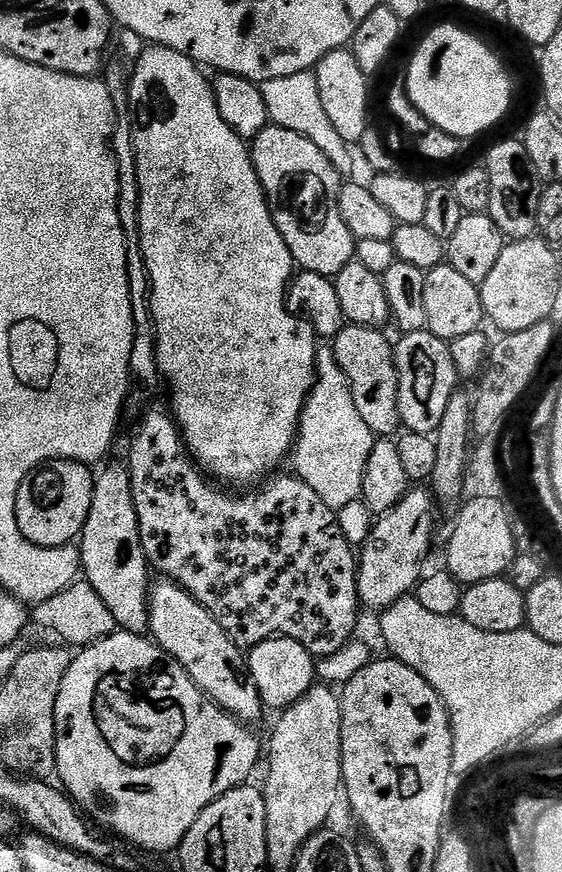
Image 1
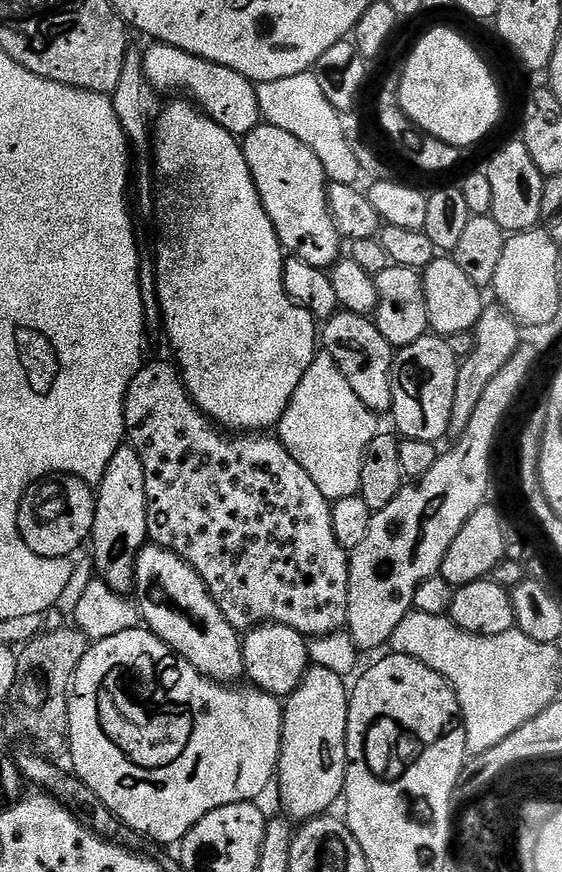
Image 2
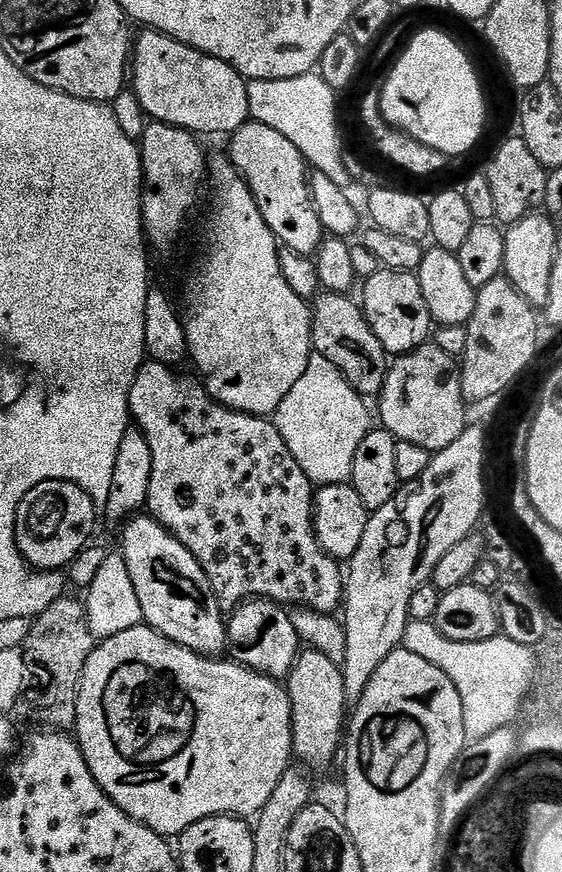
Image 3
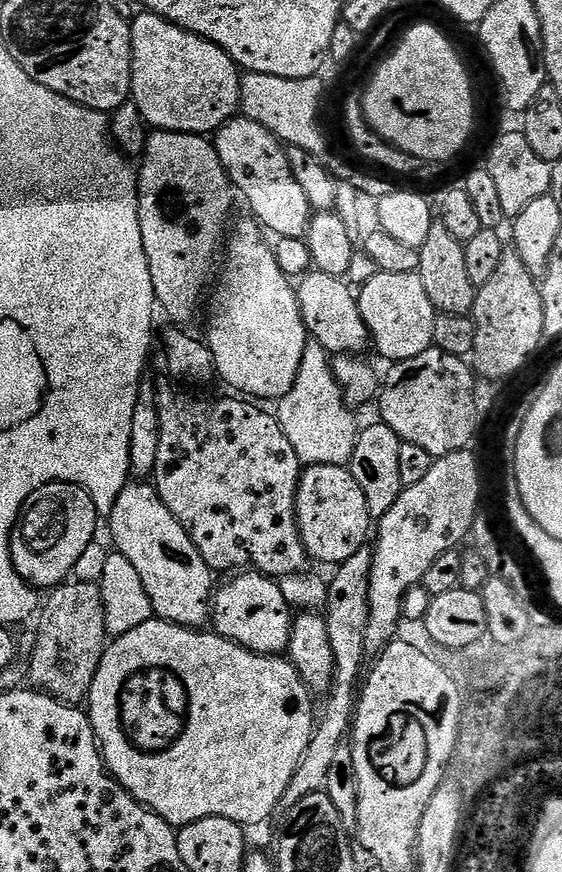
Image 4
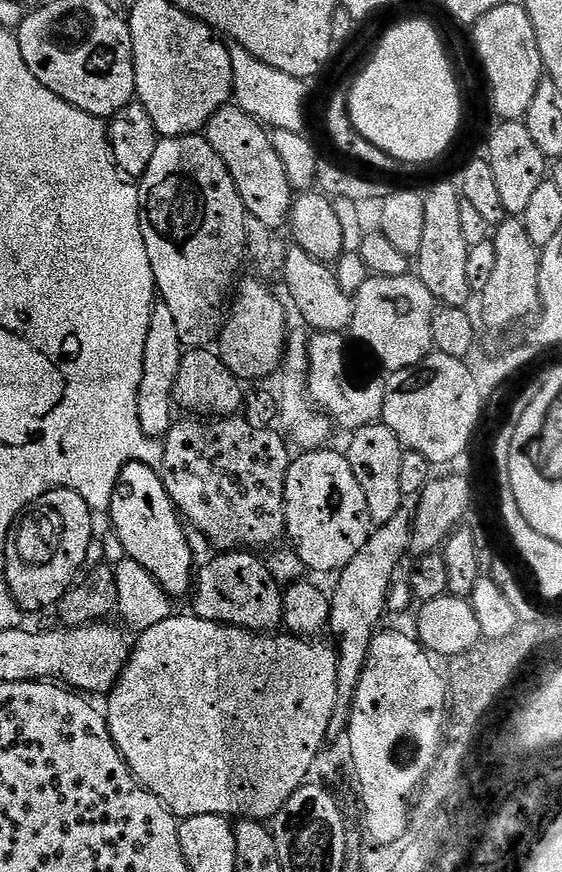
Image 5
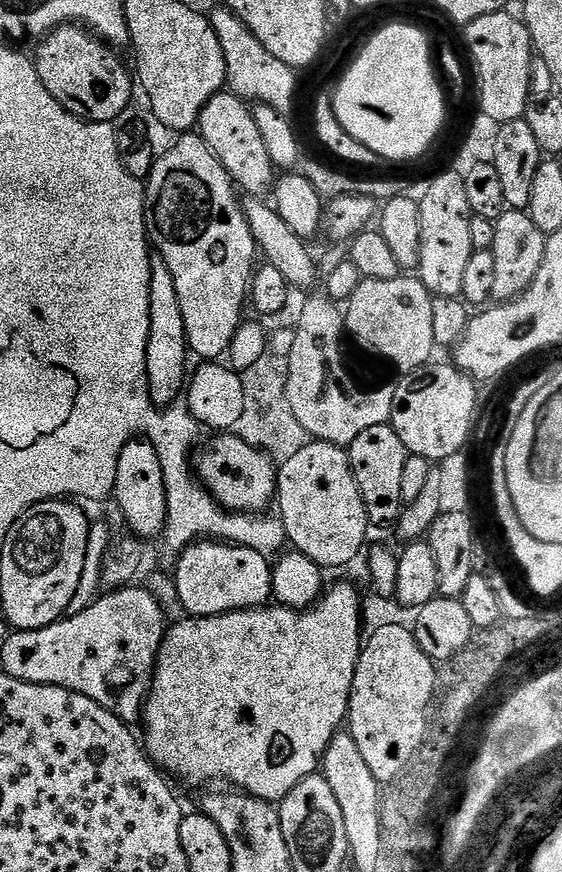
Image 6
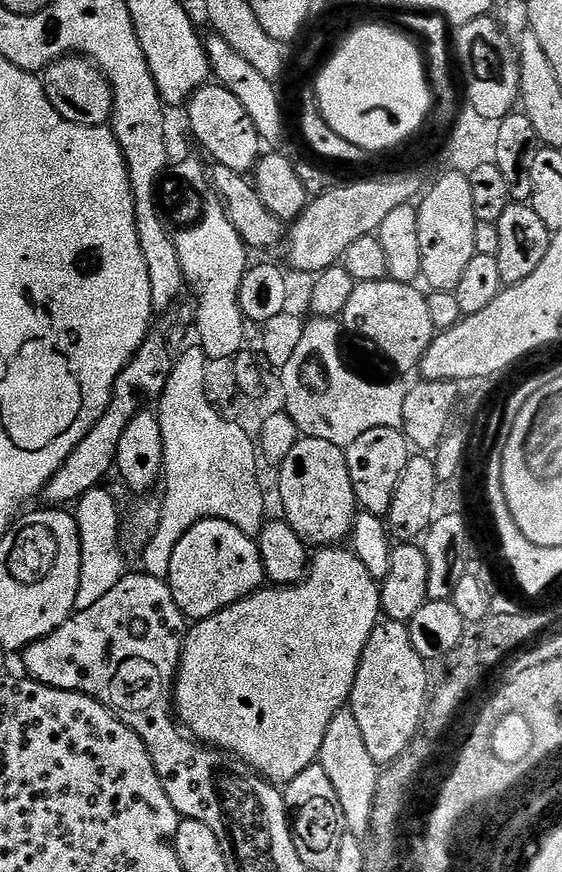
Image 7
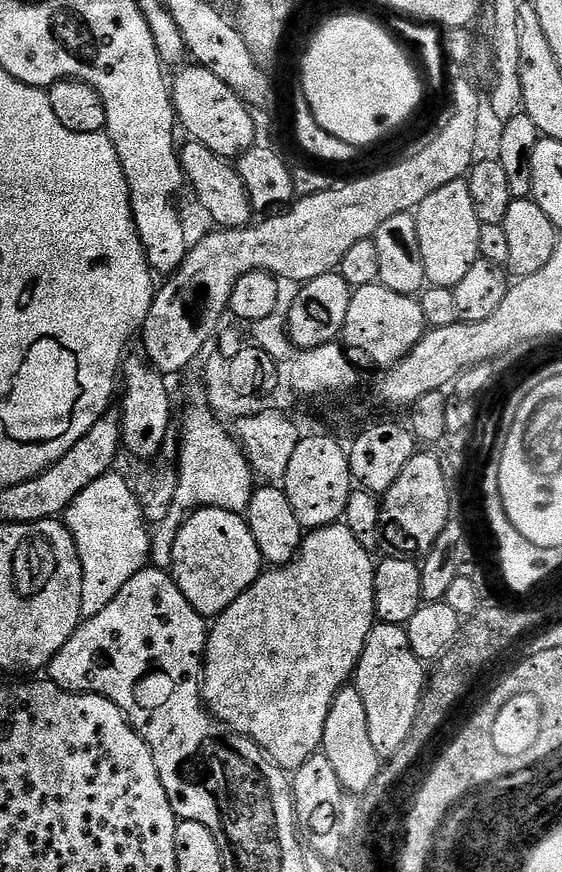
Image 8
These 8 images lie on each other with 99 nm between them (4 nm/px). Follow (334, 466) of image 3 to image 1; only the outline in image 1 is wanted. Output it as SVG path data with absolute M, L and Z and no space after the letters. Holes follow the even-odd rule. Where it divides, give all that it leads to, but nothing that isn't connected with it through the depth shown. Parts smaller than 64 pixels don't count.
M331 347L316 348L315 365L316 380L300 415L300 431L290 460L296 463L295 475L311 486L326 506L339 510L363 497L366 462L370 462L370 450L374 450L378 438L366 426L362 414L358 414L350 382Z

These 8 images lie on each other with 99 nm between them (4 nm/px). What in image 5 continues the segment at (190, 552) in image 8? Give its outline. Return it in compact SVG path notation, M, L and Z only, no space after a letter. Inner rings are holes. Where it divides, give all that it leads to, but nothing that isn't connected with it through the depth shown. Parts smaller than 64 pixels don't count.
M228 550L216 554L201 572L199 569L195 577L191 611L203 620L233 624L235 628L247 628L249 632L268 634L279 629L282 624L284 593L267 563L256 556L259 555L248 550Z

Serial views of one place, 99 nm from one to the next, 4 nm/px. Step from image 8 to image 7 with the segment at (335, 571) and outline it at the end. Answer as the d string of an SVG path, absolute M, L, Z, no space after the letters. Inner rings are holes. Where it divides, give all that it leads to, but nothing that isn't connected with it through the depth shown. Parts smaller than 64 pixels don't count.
M324 546L315 553L308 569L308 575L298 584L287 586L264 586L247 596L244 600L226 606L222 611L215 612L210 618L197 620L187 629L184 637L184 649L180 655L180 669L176 672L174 689L174 712L179 723L199 743L219 748L240 757L249 768L260 773L266 780L287 782L293 780L302 770L317 763L322 742L326 738L326 726L351 701L354 678L358 674L358 666L362 658L362 650L366 650L366 642L370 634L380 623L380 584L370 578L366 566L358 562L356 553L344 546Z

